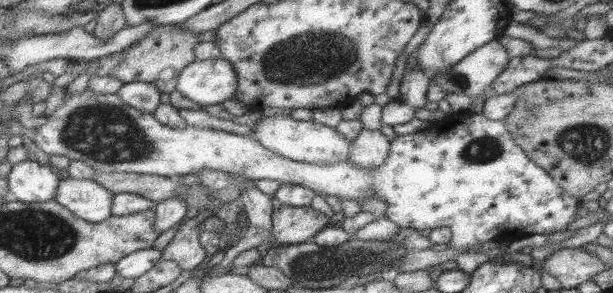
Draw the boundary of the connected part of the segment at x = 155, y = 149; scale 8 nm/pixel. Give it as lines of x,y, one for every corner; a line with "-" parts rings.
87,86
81,93
75,93
73,95
66,93
63,98
63,103
53,111
53,115
47,117
45,125
41,125
41,127
37,129
37,133
35,133
35,137
33,137
32,141
34,143
34,149
43,151
43,153
47,153
47,155
65,155
70,161
82,161
95,171
106,171
107,173
141,173
163,176
166,178
176,178
178,175
196,174
201,168
209,168
229,172
230,175
244,175
250,180
271,179
271,181
279,181
279,183
283,184
290,183
293,185
301,185
307,189
312,189
318,195
335,195
335,197
341,197
341,199
345,197
345,199
351,199
351,201
357,202
362,201
364,197
368,197
370,193
376,193
376,195
386,201
386,217
394,221
399,227
413,228
414,230
435,229
443,226
450,227
452,238
447,245
450,248
458,250
464,250
480,243
492,244
498,240
500,235
505,233
516,233
520,235
523,242
523,237
525,235
528,235
528,237
534,233
549,235
556,231
563,231
572,220
579,216
577,206
579,206
581,202
577,197
573,197
569,192
565,191
540,165
537,165
532,159
529,159
525,150
521,149
519,145
515,143
515,140
511,138
511,133
507,130
507,125
503,120
492,121
482,114
477,115
471,111
451,113
446,118
436,121
430,128
422,132
413,133
413,135
397,135
394,139
391,139
389,155
387,155
385,161
379,165
379,167
362,168
356,163
353,163
349,158
343,161
333,162
332,164
314,164
293,161
292,159
281,157
269,151
269,149
265,149
259,141
249,136
241,136
235,133
213,129
197,129
189,125
187,125
187,128
183,128
183,130
173,129
159,123
159,121
155,119
154,113
145,113
127,105
120,98
118,93
102,94
101,92
93,91

